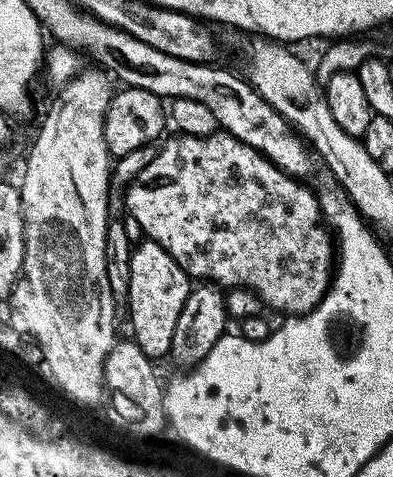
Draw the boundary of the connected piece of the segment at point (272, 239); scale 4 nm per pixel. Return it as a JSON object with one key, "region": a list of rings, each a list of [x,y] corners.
{"region":[[[216,132],[209,137],[198,138],[188,134],[174,136],[167,143],[162,143],[161,149],[156,153],[155,159],[135,177],[126,187],[127,210],[131,213],[131,218],[144,230],[146,237],[150,241],[161,244],[177,264],[192,280],[202,280],[204,283],[211,284],[220,288],[242,288],[252,290],[263,301],[264,307],[268,311],[280,310],[283,316],[302,316],[315,309],[318,303],[327,294],[331,286],[333,277],[333,263],[337,258],[337,250],[333,245],[333,234],[325,225],[324,215],[320,210],[319,202],[316,198],[316,191],[309,188],[300,179],[293,178],[286,174],[284,170],[278,170],[271,161],[266,158],[261,151],[249,148],[241,144],[232,134],[226,132]]]}

